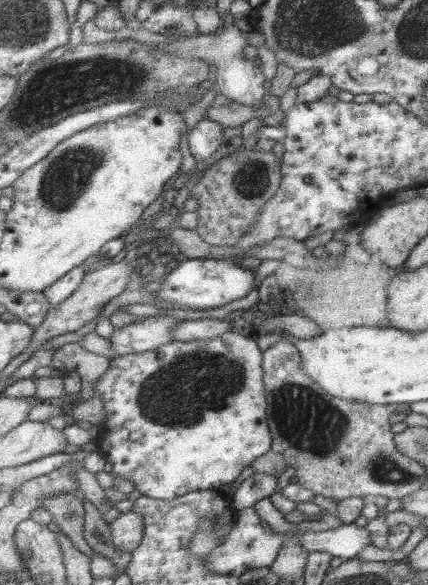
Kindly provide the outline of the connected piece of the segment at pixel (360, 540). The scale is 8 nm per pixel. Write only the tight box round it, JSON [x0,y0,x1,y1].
[298,524,371,561]

